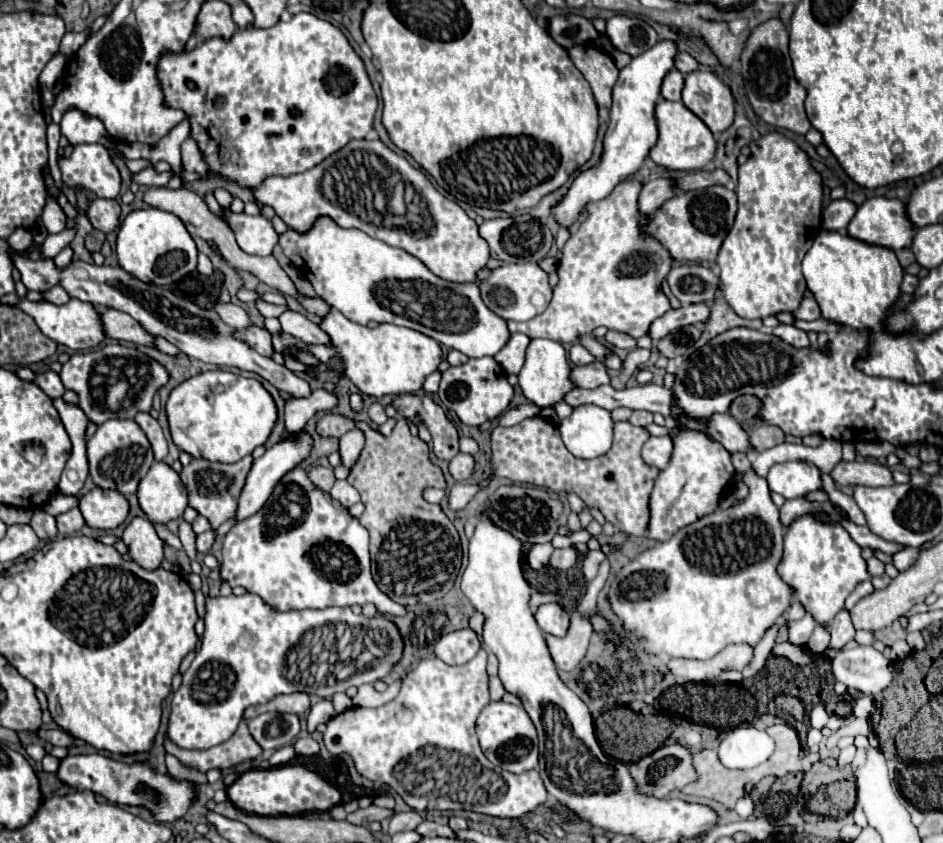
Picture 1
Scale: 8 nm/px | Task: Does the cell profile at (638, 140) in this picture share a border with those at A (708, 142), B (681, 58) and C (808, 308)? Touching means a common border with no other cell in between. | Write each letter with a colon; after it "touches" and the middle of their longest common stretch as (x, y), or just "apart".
A: touches (656, 127)
B: touches (673, 58)
C: apart

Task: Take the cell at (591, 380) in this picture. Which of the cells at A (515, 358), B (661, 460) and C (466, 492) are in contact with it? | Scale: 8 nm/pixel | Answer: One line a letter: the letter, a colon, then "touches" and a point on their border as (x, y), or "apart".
A: apart
B: apart
C: apart

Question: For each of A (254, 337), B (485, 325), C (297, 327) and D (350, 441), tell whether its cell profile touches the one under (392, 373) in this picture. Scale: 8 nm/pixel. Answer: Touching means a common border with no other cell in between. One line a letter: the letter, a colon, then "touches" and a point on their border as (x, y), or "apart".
A: touches (272, 343)
B: touches (413, 330)
C: touches (308, 343)
D: apart

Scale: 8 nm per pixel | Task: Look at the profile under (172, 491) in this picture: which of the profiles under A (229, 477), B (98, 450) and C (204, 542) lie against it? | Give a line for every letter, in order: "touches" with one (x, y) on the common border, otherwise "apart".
A: touches (184, 486)
B: touches (143, 477)
C: apart

